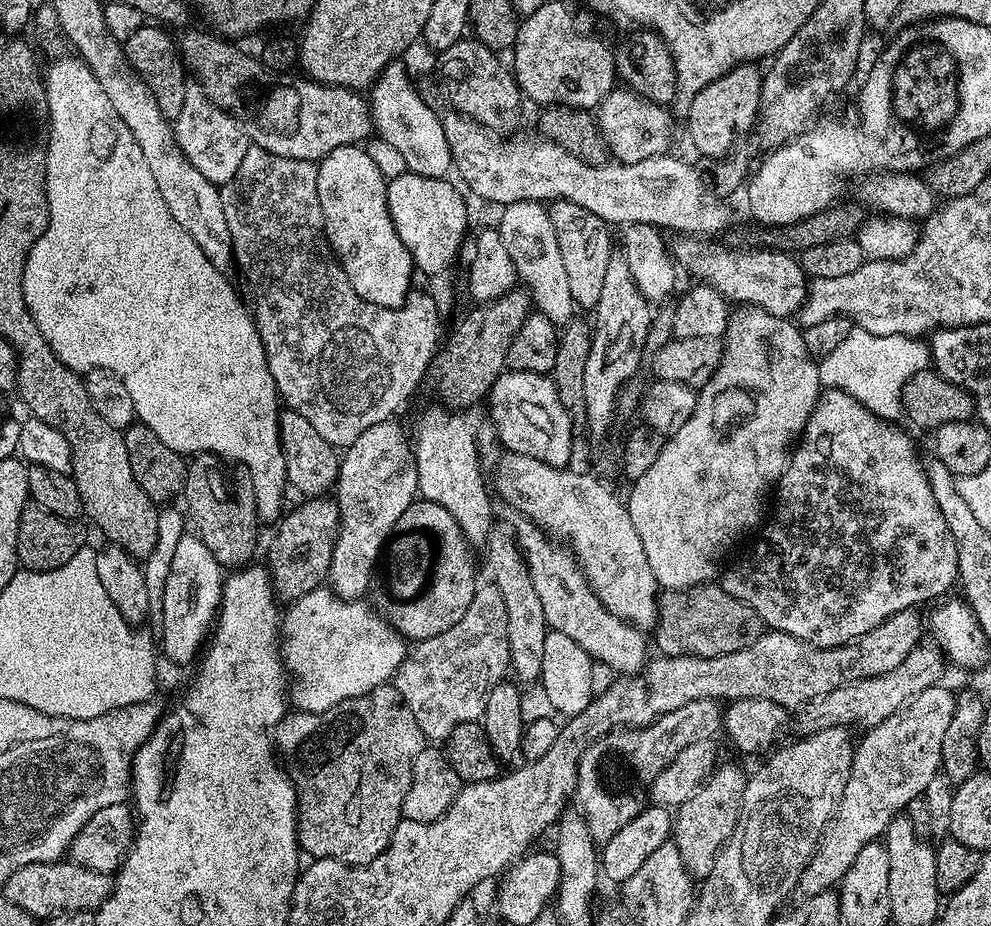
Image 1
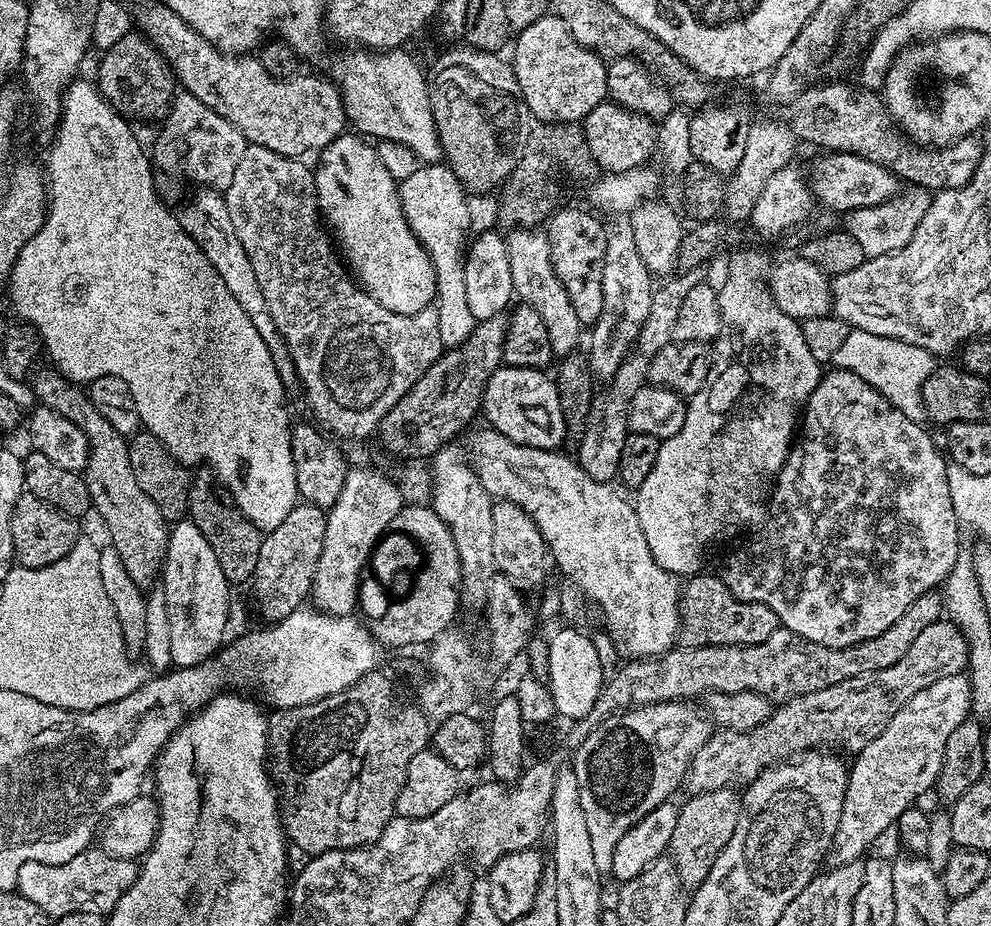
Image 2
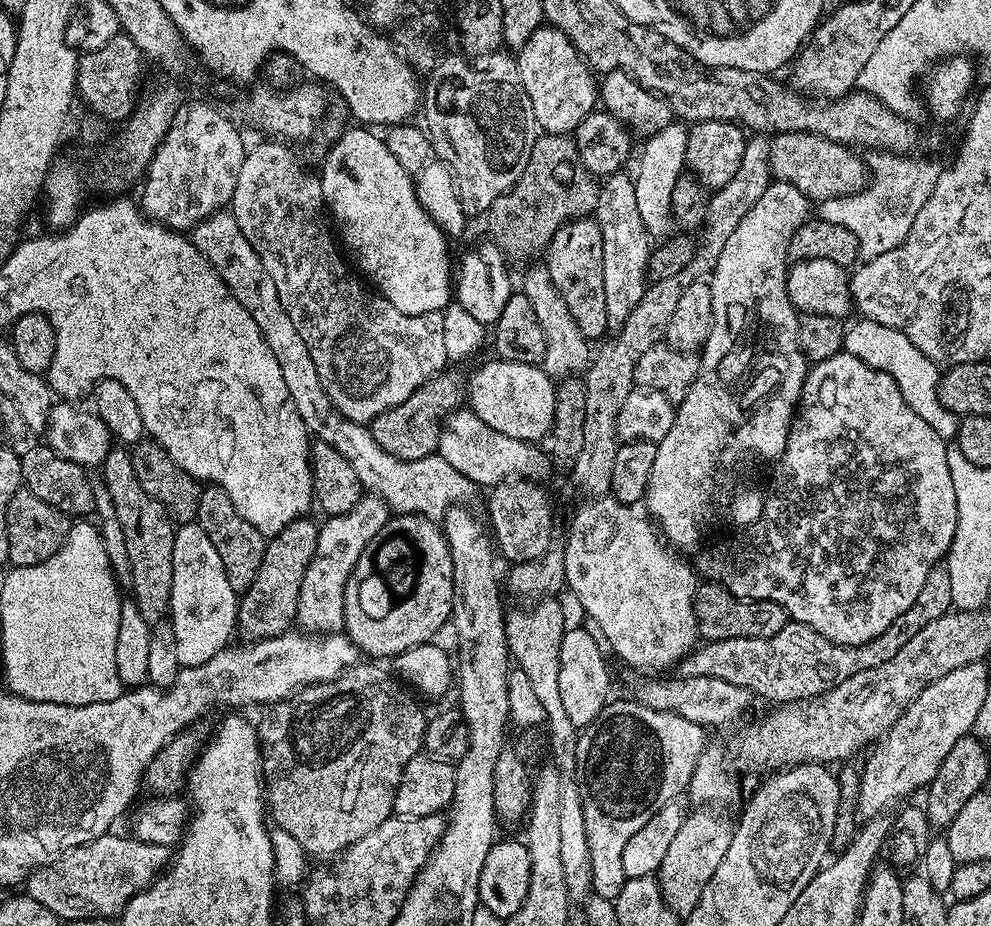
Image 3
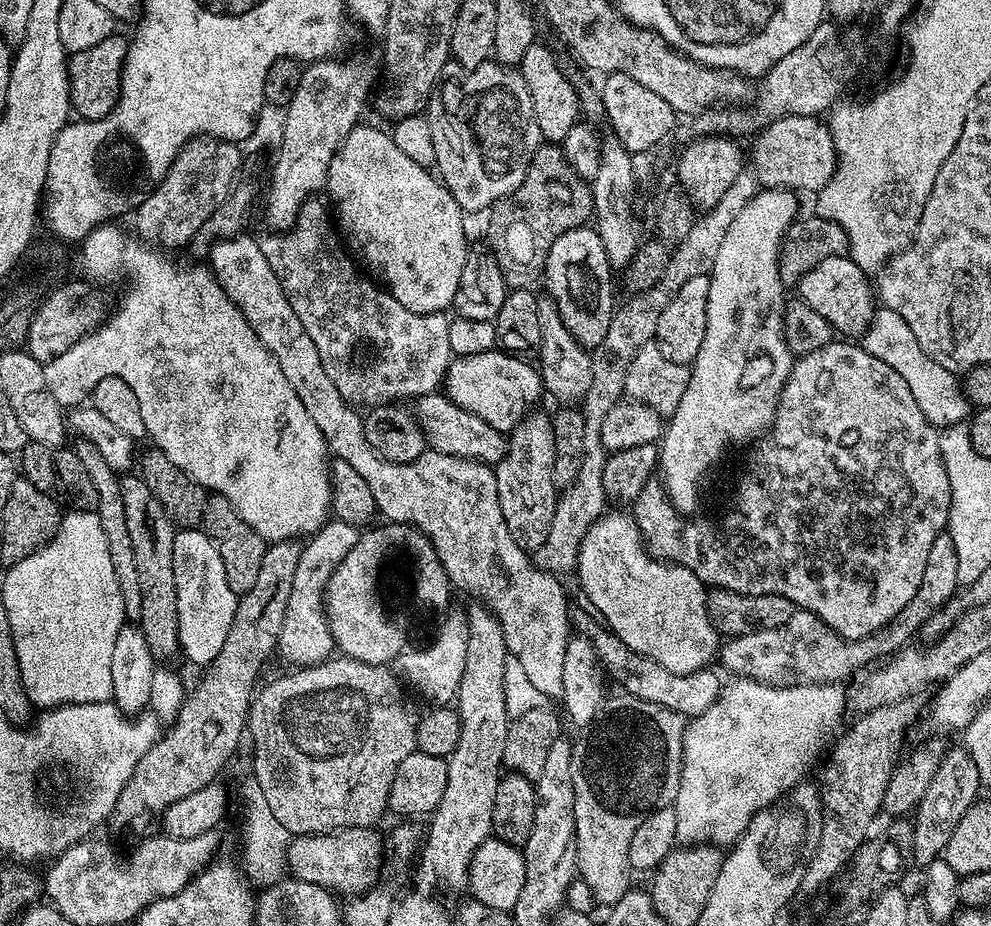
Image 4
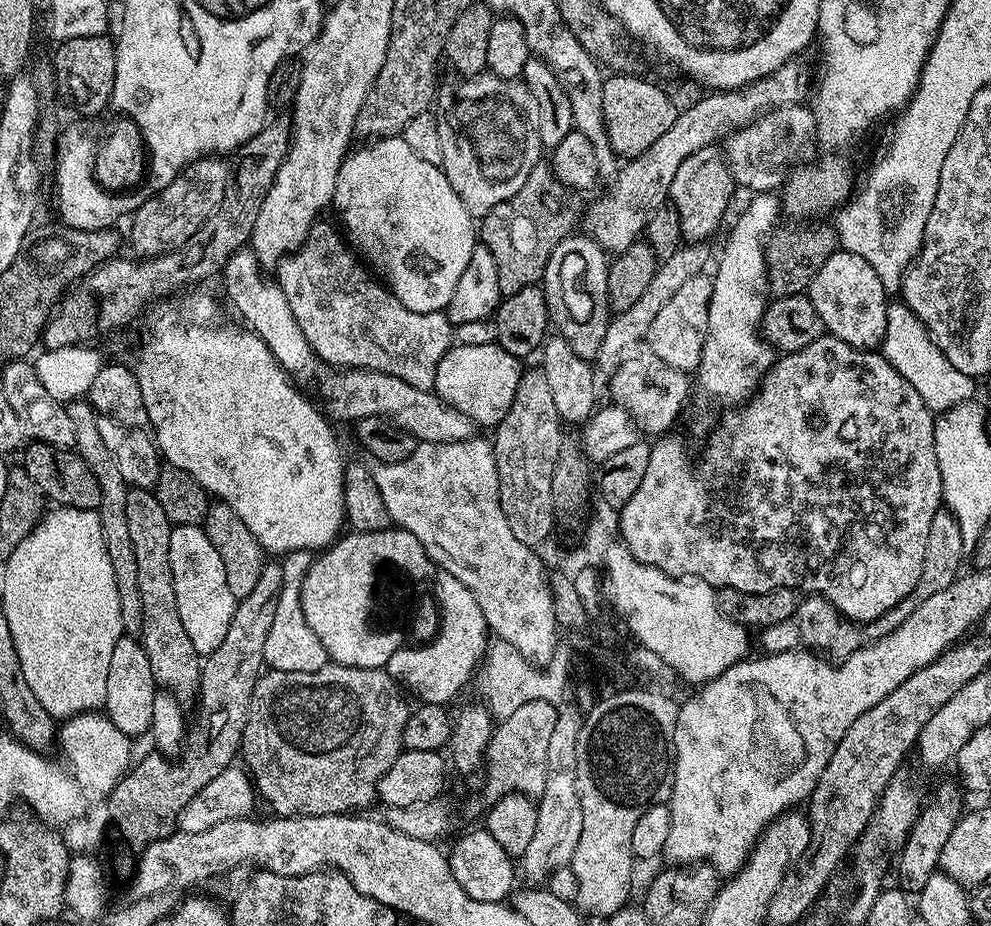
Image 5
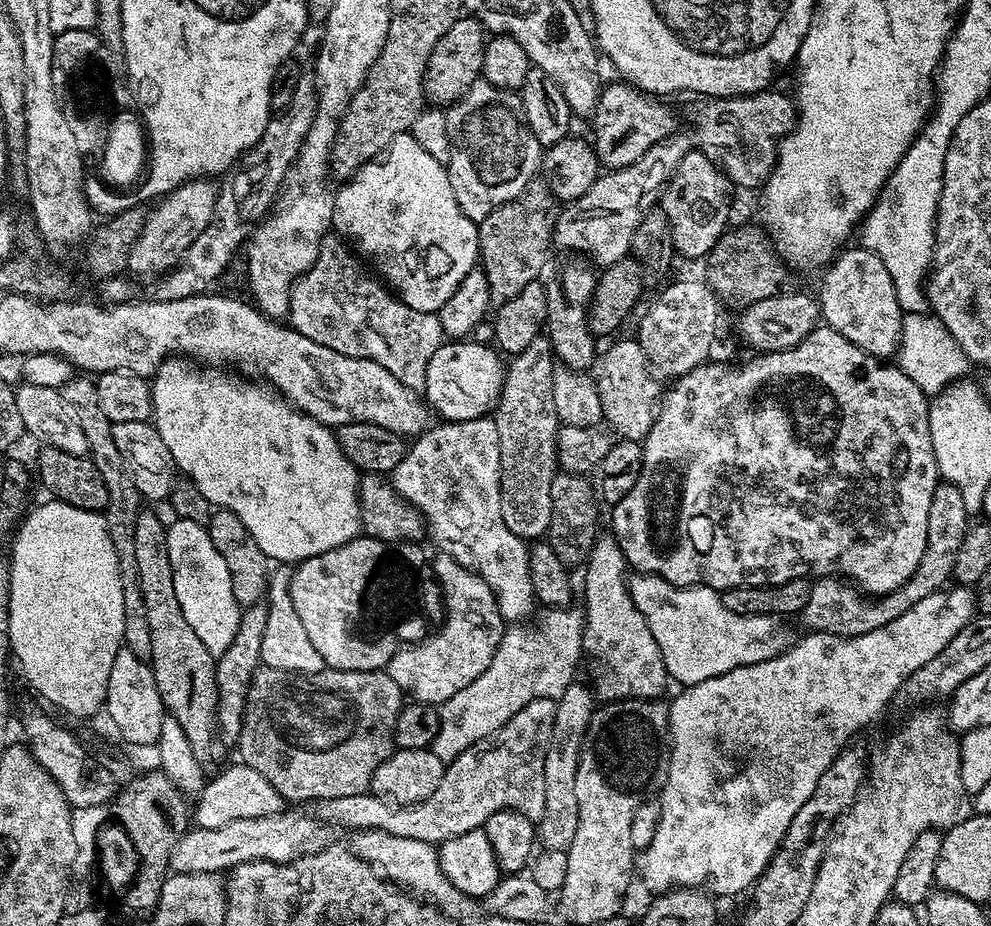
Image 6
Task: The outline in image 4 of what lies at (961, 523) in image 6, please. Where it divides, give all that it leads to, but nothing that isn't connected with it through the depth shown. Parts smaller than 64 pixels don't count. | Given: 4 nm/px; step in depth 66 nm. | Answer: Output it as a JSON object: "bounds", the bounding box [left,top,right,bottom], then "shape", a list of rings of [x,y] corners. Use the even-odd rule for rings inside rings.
{"bounds":[718,534,961,684],"shape":[[[947,534],[934,538],[930,555],[926,558],[926,570],[922,573],[922,586],[918,594],[884,628],[874,634],[857,640],[847,640],[839,636],[833,628],[828,628],[822,618],[813,612],[797,610],[782,626],[770,630],[758,630],[754,634],[742,634],[723,641],[718,652],[718,664],[733,677],[757,680],[763,684],[791,684],[797,680],[806,684],[835,684],[847,681],[851,672],[859,668],[875,665],[885,658],[891,658],[909,643],[915,632],[923,629],[924,623],[935,612],[957,595],[961,587],[958,582],[958,554],[954,542]]]}

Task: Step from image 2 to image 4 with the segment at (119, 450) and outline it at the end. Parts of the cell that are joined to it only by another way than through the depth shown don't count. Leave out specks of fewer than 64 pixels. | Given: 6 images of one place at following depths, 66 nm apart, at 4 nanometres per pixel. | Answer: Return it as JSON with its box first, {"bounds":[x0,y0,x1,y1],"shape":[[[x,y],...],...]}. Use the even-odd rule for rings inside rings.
{"bounds":[120,474,180,662],"shape":[[[136,474],[120,476],[122,506],[126,506],[126,527],[130,529],[130,542],[134,542],[134,566],[138,566],[138,586],[142,590],[142,614],[138,621],[140,632],[150,646],[150,654],[157,661],[168,662],[172,655],[180,652],[180,635],[178,634],[178,586],[174,586],[174,538],[178,531],[172,519],[162,510],[162,502],[150,494],[150,486]]]}

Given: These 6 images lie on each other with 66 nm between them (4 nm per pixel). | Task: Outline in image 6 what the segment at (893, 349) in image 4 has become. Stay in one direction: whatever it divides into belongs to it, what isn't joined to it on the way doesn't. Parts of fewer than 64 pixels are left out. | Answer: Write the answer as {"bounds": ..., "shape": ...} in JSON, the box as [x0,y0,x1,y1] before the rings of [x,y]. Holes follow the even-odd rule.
{"bounds":[897,313,970,396],"shape":[[[905,313],[901,317],[900,345],[897,348],[898,367],[915,382],[927,396],[942,391],[953,381],[963,379],[969,372],[970,361],[942,322],[929,313]]]}

